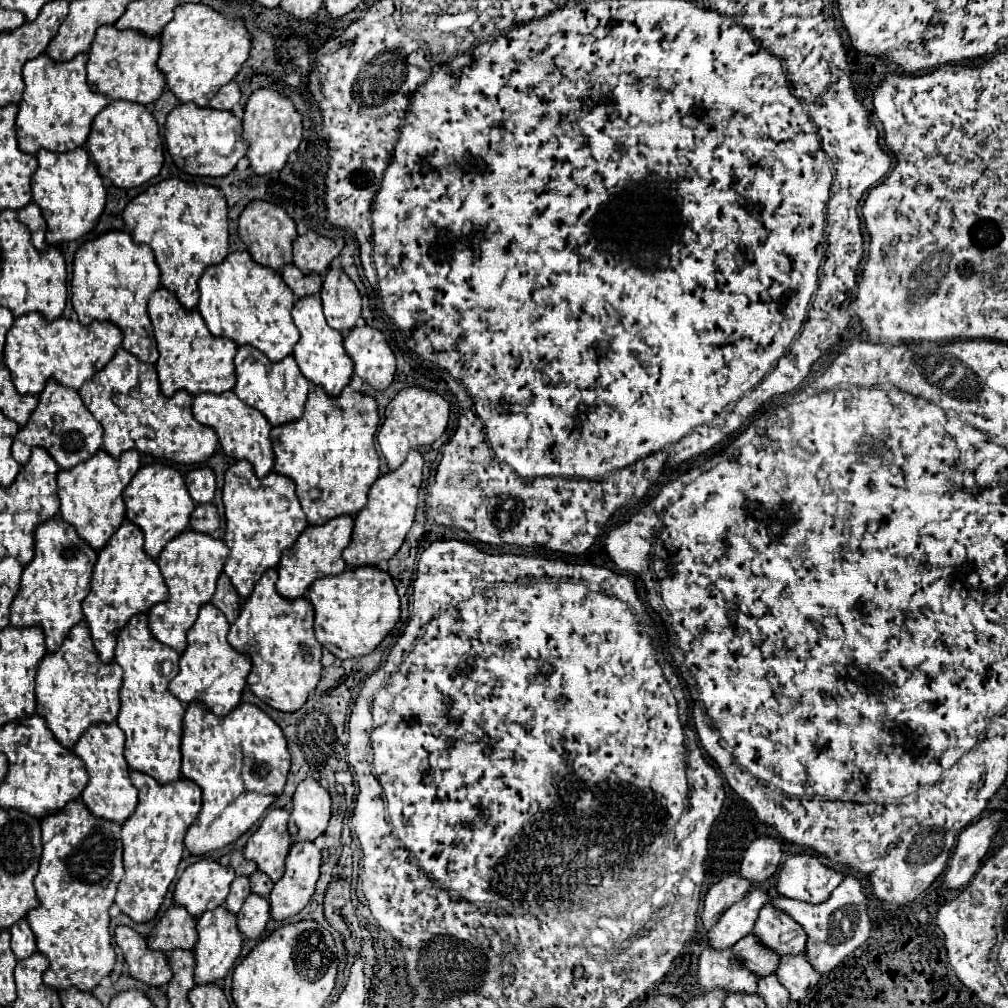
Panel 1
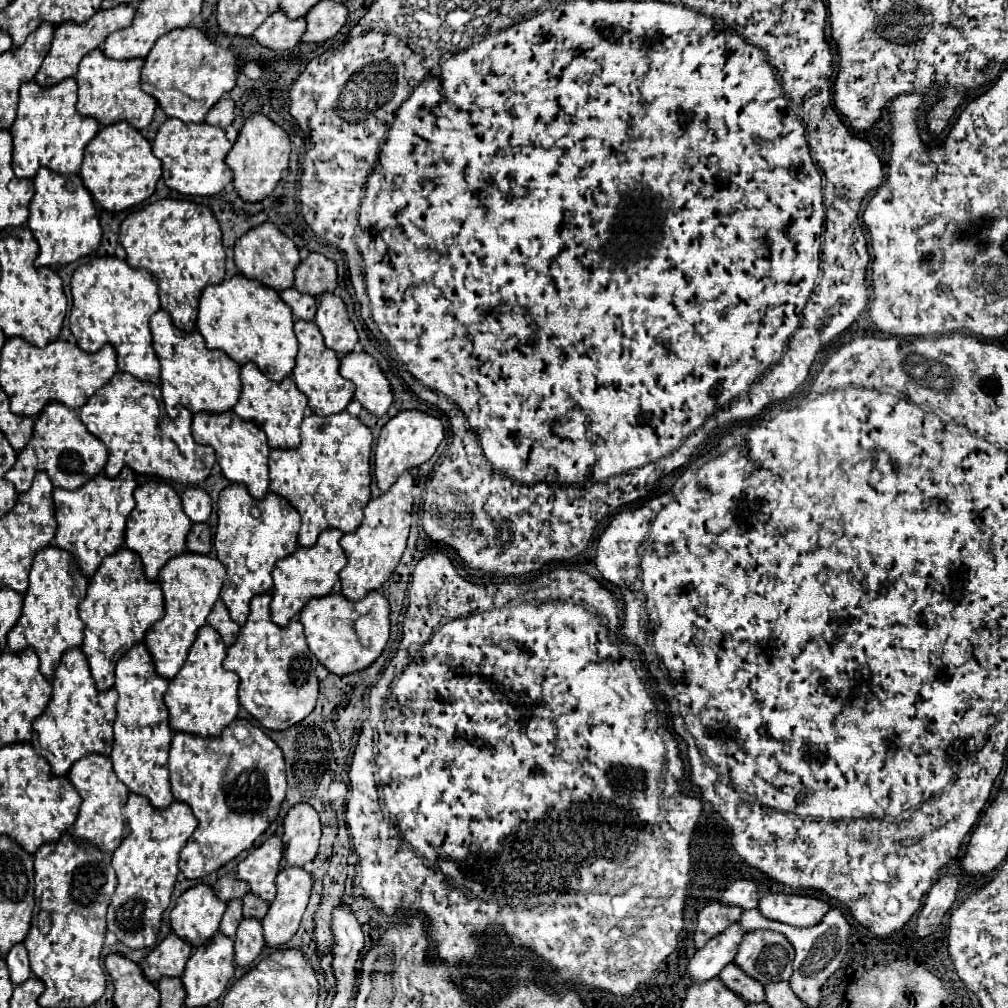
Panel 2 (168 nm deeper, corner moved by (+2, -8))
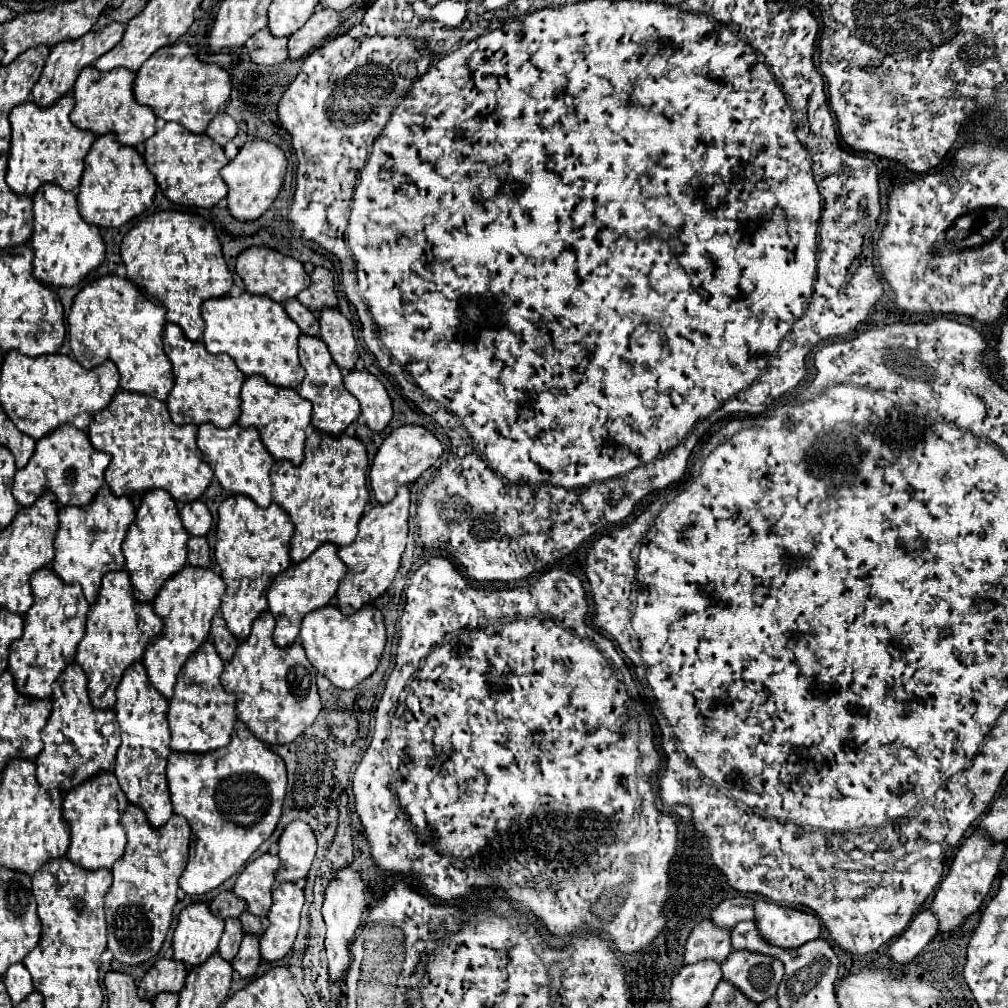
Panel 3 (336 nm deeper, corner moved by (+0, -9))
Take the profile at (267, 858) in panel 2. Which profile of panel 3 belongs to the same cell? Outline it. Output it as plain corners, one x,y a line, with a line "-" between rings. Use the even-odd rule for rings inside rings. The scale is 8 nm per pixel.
272,853
260,855
256,861
250,861
244,871
238,875
234,893
248,903
250,913
262,917
268,915
268,909
272,905
272,885
274,885
274,873
280,867
280,859

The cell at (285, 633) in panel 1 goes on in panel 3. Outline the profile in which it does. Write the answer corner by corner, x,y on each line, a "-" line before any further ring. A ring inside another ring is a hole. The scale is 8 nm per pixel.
262,611
252,625
252,633
238,645
234,657
226,663
220,681
236,695
238,719
254,731
264,743
290,743
320,713
320,695
316,691
316,669
298,643
278,647
272,639
274,615

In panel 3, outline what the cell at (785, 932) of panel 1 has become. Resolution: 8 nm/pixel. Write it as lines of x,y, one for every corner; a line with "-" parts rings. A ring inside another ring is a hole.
732,951
722,963
722,979
742,989
752,1001
762,1003
778,993
778,985
784,979
784,965
772,955

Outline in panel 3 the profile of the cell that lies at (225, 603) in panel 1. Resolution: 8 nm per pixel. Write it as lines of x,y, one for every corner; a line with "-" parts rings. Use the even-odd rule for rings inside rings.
218,611
212,619
212,629
210,629
210,635
214,639
214,645
216,645
216,651
220,653
220,657
224,661
228,661
232,655
234,655
234,649
238,645
238,639
228,631
226,627
226,621
222,617
222,613

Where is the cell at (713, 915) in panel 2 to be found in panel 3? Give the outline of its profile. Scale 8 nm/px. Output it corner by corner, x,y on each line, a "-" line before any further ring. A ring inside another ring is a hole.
704,919
692,929
686,941
684,963
690,965
702,959
714,959
722,963
730,951
732,951
730,929
718,927
712,919

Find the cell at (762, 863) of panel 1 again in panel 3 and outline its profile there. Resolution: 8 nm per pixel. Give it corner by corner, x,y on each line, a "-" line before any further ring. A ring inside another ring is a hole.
734,897
734,899
724,899
714,911
712,911
712,921
716,925
724,925
732,929
736,923
754,919
754,899
752,897

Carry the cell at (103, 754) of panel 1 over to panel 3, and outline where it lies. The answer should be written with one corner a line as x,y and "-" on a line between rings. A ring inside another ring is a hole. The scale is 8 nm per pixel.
98,773
90,777
82,785
76,785
64,795
64,817
70,823
70,847
66,857
84,869
100,869
112,867
118,857
124,853
126,833
120,823
124,809
128,807
128,799
116,781
114,773

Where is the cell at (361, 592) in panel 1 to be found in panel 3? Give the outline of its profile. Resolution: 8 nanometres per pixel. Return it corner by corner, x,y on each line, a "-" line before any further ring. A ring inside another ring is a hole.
372,603
364,605
352,615
344,615
336,605
326,605
322,609
310,611
302,619
300,643
306,649
310,663
336,687
354,689
362,679
370,677
380,663
386,645
384,617

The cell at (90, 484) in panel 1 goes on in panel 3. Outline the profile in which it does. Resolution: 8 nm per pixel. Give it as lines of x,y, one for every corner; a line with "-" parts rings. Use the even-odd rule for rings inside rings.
100,489
90,505
60,507
58,511
60,527
54,539
56,555
52,561
54,573
58,573
58,577
66,583
80,583
88,603
94,603
104,573
114,569
124,569
122,541
134,517
136,517
136,509
132,501
126,495
116,497
108,489

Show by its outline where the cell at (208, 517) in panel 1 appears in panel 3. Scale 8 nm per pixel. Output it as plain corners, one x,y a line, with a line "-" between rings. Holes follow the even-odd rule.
192,535
188,539
188,563
194,567
208,567
210,565
210,547
206,537

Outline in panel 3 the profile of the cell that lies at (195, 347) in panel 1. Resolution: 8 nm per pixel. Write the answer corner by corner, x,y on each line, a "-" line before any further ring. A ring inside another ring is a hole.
166,323
164,327
164,353
172,363
174,387
166,399
170,417
176,425
184,423
214,423
216,427
230,427
238,421
240,413
240,387
244,383
244,375
234,365
228,355
212,355
206,351
202,341
190,341
182,333
182,329
174,323

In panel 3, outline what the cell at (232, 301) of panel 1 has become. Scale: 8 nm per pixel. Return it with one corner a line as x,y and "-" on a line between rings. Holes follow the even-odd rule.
242,293
240,297
232,297
232,295
224,295
224,297
216,297
216,299
208,299
202,303
202,319
206,323
204,329
204,345
210,353
226,353
234,359
236,367
246,375
262,375
266,377
272,385
276,387
290,387
296,389
302,379
304,379
304,369
298,361
298,335
300,329
294,321
290,321
288,313
284,311
282,303
272,301
270,297
264,295
250,295
250,293

